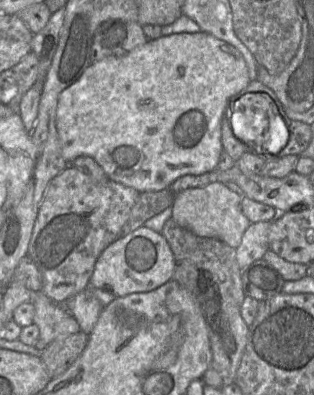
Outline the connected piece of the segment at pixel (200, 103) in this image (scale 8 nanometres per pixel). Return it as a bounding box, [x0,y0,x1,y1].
[56,31,250,193]

